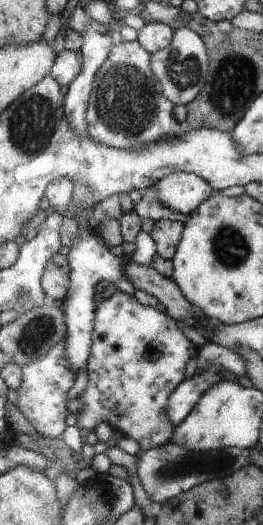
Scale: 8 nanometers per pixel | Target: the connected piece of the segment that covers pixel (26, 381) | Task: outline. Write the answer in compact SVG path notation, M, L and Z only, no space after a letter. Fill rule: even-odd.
M64 339L56 345L50 347L50 351L34 363L26 363L20 366L22 373L22 383L16 389L16 407L44 438L61 439L64 435L64 419L66 419L66 391L72 387L72 375L70 365L66 363Z

